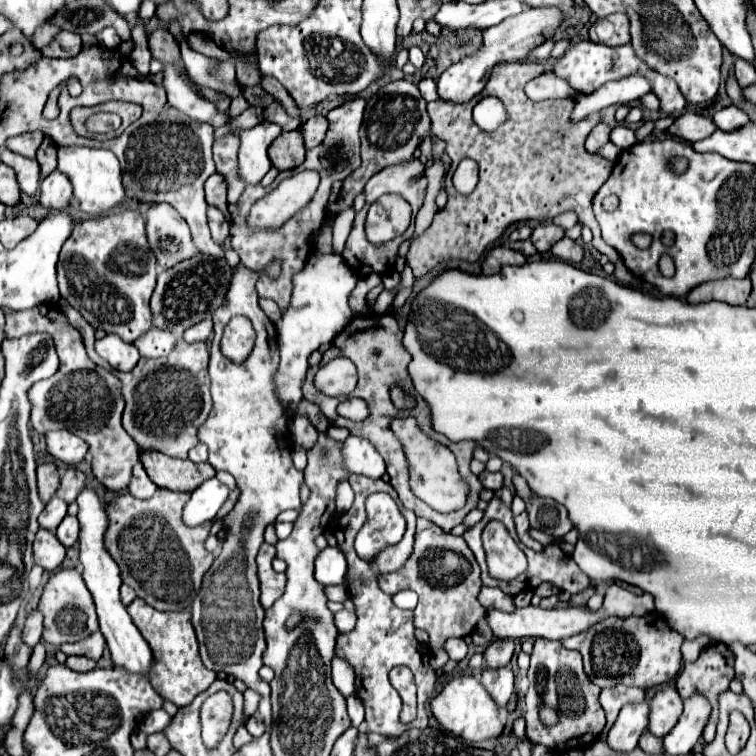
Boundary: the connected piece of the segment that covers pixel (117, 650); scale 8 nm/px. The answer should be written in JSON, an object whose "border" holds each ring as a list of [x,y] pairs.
{"border":[[[90,487],[82,489],[82,493],[78,495],[76,501],[78,501],[78,507],[80,507],[80,511],[78,511],[78,521],[80,521],[78,541],[80,541],[80,563],[84,567],[82,575],[86,575],[86,587],[94,597],[100,631],[102,631],[106,643],[108,643],[112,663],[114,663],[114,667],[120,667],[128,673],[138,673],[138,675],[148,677],[150,669],[154,665],[154,657],[152,657],[152,651],[150,651],[148,643],[144,641],[144,637],[140,635],[136,625],[132,623],[124,603],[120,601],[120,585],[122,585],[120,569],[118,569],[116,561],[110,557],[110,553],[106,551],[106,545],[104,545],[104,533],[108,529],[108,515],[106,515],[104,503],[100,501],[98,493]]]}

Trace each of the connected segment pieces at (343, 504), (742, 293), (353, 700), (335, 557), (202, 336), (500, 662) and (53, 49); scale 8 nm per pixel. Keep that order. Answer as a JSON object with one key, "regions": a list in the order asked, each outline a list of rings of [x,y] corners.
{"regions":[[[[344,481],[338,485],[338,495],[336,495],[336,509],[338,511],[346,511],[350,505],[352,505],[352,499],[354,499],[354,491],[352,487]]],[[[724,277],[716,281],[706,281],[704,285],[694,287],[686,301],[688,303],[704,303],[704,301],[724,301],[730,305],[744,305],[750,295],[750,281]]],[[[352,695],[346,699],[347,713],[350,717],[351,725],[358,727],[365,717],[364,706],[357,695]]],[[[326,547],[316,557],[316,573],[314,577],[322,585],[340,585],[346,573],[346,557],[336,547]]],[[[204,319],[196,325],[192,325],[192,329],[186,329],[184,333],[184,341],[194,343],[194,341],[206,341],[212,333],[212,319]]],[[[496,639],[492,641],[486,651],[484,651],[484,659],[488,667],[504,667],[510,663],[514,653],[514,641],[512,639]]],[[[60,31],[52,43],[40,49],[44,57],[76,57],[82,51],[82,39],[76,33]]]]}

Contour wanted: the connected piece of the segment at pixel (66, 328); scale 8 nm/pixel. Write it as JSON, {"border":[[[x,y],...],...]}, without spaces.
{"border":[[[43,305],[43,309],[40,306],[36,306],[33,309],[12,311],[12,309],[4,309],[6,313],[6,327],[4,327],[4,333],[6,333],[6,339],[20,338],[23,335],[32,333],[48,333],[58,349],[58,357],[60,357],[60,369],[56,375],[52,375],[50,379],[46,381],[40,381],[36,385],[32,385],[32,389],[28,391],[28,397],[32,401],[32,415],[30,415],[30,423],[32,423],[32,429],[36,433],[46,433],[50,429],[68,429],[72,433],[76,433],[78,437],[82,437],[88,445],[90,445],[90,451],[92,451],[92,471],[96,475],[96,479],[112,493],[124,493],[128,489],[128,481],[132,477],[132,467],[134,463],[138,461],[138,445],[132,441],[132,437],[122,429],[122,423],[120,423],[120,417],[122,417],[122,411],[124,411],[124,399],[122,399],[122,393],[120,393],[120,381],[116,375],[108,373],[106,369],[94,365],[88,355],[86,355],[86,349],[84,349],[84,343],[82,343],[82,335],[68,323],[66,315],[56,310],[55,306]]]}

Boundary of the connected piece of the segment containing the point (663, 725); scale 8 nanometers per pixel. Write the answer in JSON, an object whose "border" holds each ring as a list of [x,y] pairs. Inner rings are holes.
{"border":[[[664,685],[652,695],[650,709],[648,731],[656,737],[664,737],[682,715],[682,697],[676,693],[676,687]]]}

